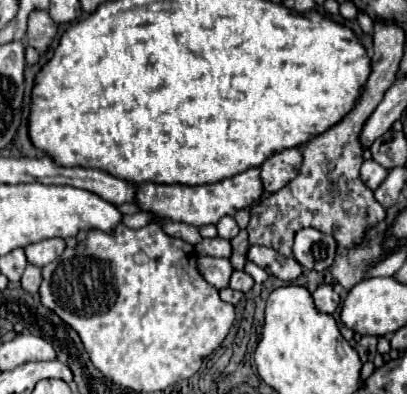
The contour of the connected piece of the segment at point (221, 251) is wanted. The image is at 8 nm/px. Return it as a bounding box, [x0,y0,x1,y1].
[196,237,230,257]

